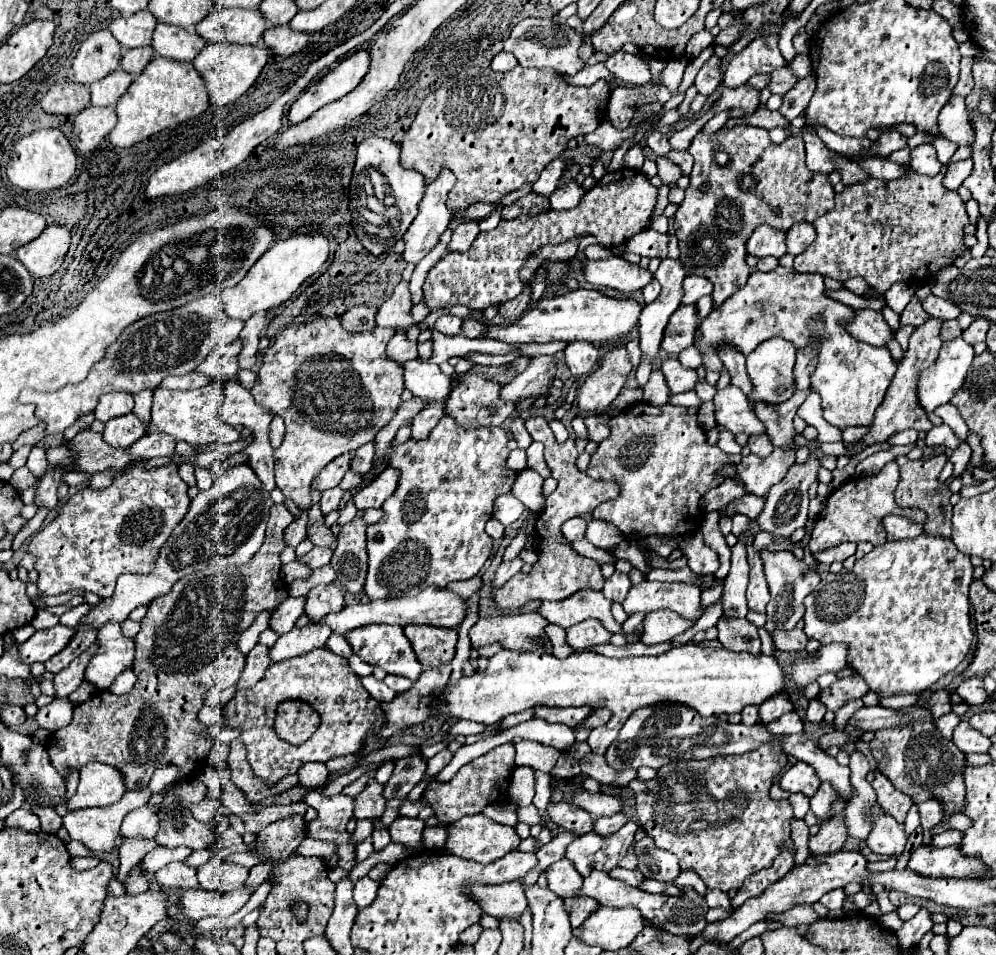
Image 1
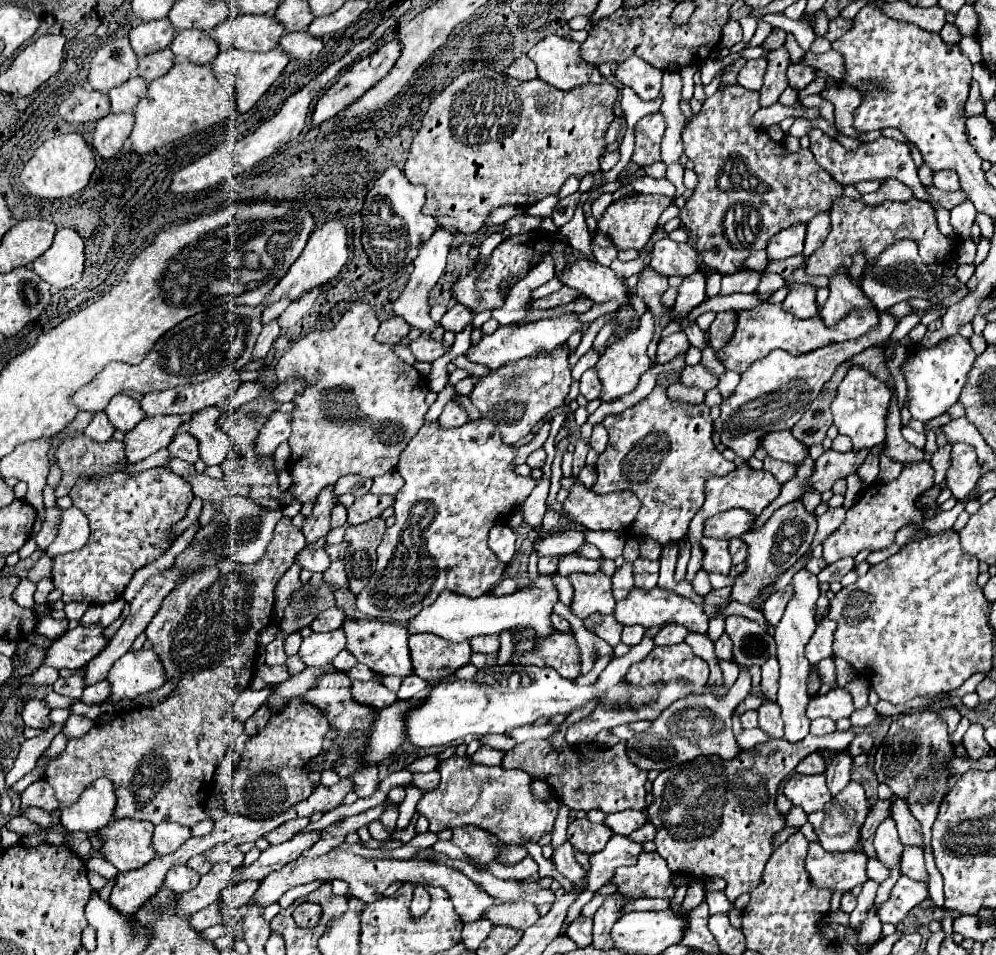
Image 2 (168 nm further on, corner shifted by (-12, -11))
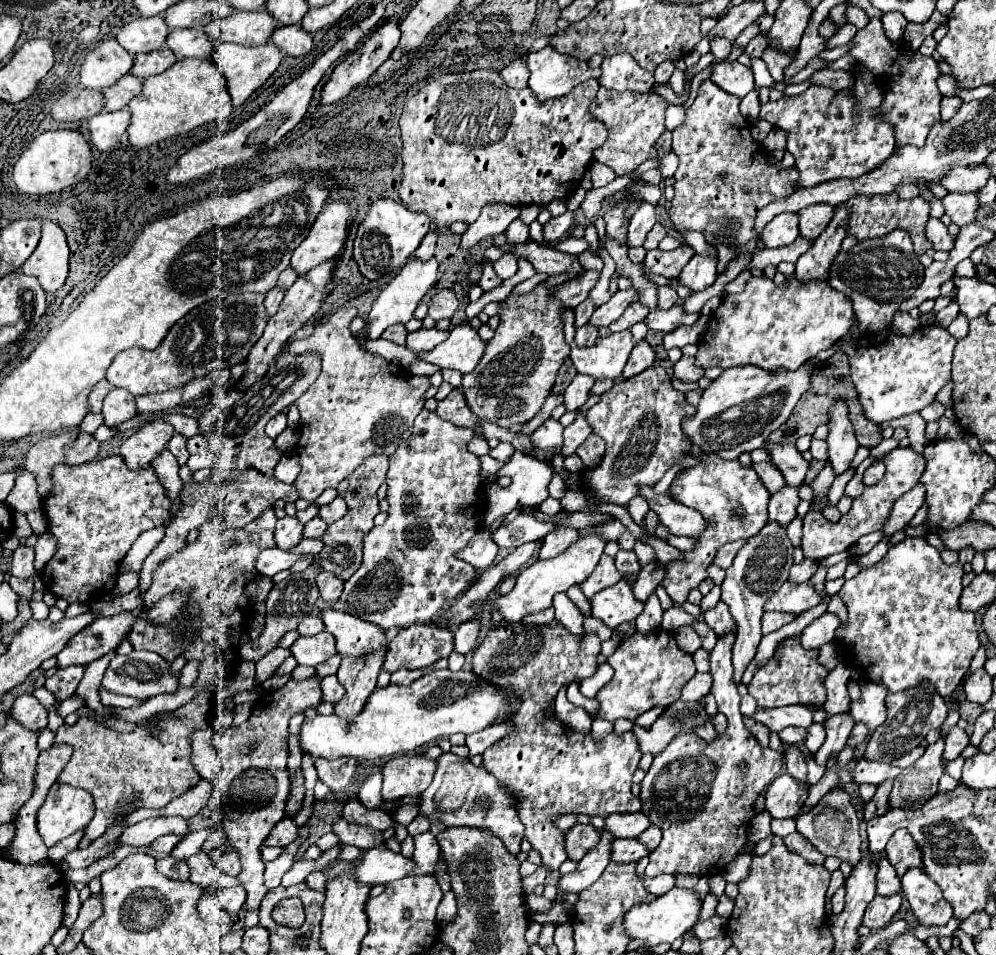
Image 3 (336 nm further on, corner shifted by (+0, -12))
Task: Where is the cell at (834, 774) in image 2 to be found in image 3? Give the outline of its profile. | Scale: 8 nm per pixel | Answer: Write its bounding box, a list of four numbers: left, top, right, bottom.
[815,712,855,766]

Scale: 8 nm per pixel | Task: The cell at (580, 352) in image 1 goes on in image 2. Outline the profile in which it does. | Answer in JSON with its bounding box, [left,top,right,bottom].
[579,367,601,401]

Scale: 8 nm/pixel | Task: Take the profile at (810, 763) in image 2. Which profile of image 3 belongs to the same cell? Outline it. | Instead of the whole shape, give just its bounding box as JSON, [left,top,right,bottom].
[807,757,826,785]

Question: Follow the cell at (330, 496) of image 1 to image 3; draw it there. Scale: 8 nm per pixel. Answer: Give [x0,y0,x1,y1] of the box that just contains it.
[305,516,327,538]

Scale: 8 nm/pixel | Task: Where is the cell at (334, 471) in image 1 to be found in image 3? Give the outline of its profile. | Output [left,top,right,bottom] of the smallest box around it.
[275,516,303,550]

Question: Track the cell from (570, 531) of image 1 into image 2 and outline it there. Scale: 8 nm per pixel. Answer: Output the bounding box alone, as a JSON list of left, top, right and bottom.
[537,529,585,557]

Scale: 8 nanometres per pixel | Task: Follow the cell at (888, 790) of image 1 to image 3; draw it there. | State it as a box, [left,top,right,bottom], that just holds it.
[887,830,923,876]

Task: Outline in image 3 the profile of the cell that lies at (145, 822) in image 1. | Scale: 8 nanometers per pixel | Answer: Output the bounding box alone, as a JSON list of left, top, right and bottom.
[151,834,179,854]

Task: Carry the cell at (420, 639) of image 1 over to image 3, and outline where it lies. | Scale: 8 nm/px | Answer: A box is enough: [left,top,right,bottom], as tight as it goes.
[383,624,453,672]

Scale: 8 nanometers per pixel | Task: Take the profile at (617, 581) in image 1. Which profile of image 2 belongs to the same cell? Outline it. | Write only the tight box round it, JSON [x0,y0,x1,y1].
[613,563,633,601]

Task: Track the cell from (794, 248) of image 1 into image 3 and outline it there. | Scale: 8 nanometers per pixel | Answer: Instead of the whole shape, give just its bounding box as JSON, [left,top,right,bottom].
[799,204,833,240]

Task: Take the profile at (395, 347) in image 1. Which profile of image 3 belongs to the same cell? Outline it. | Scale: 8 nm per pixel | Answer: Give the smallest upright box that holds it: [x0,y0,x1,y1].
[407,328,449,352]

